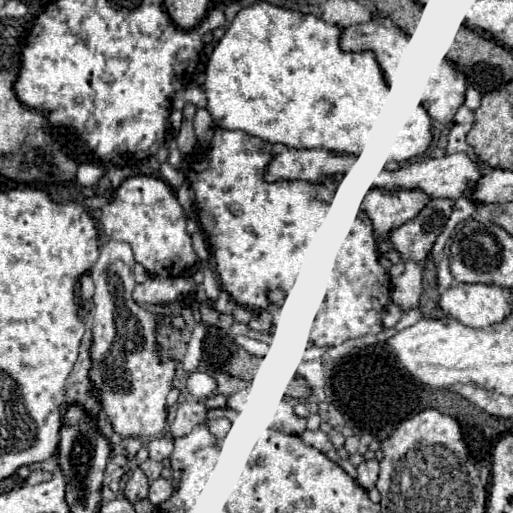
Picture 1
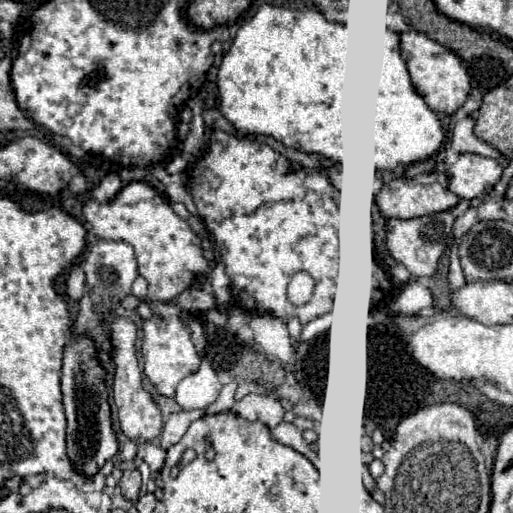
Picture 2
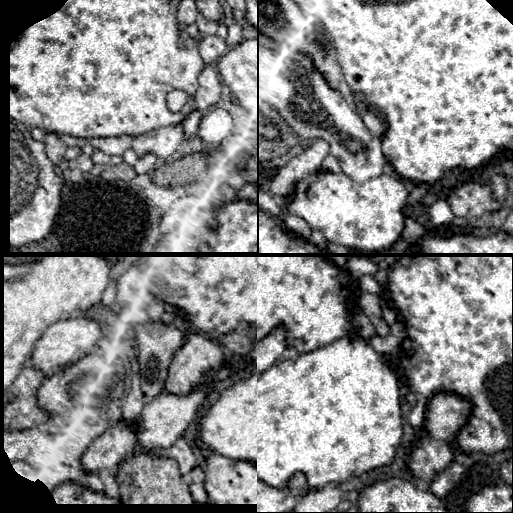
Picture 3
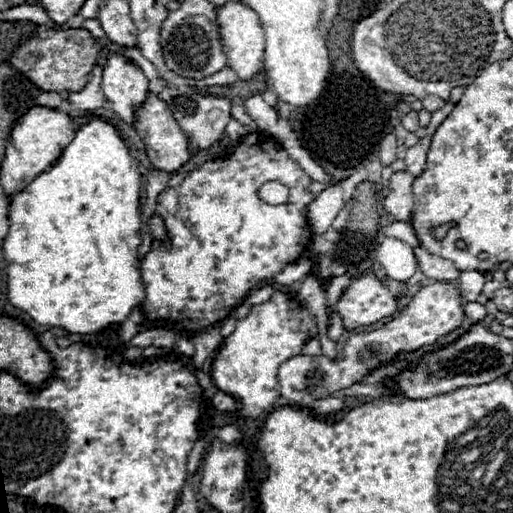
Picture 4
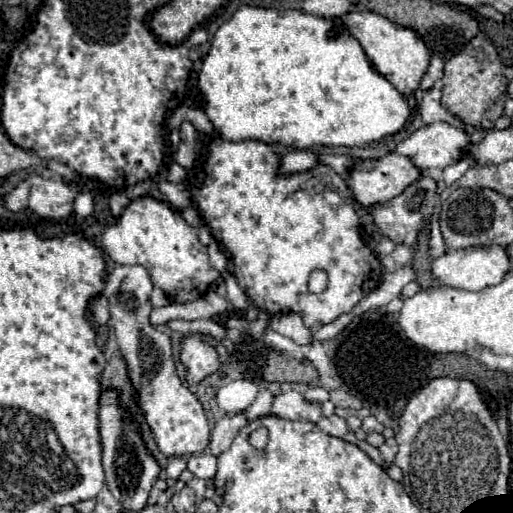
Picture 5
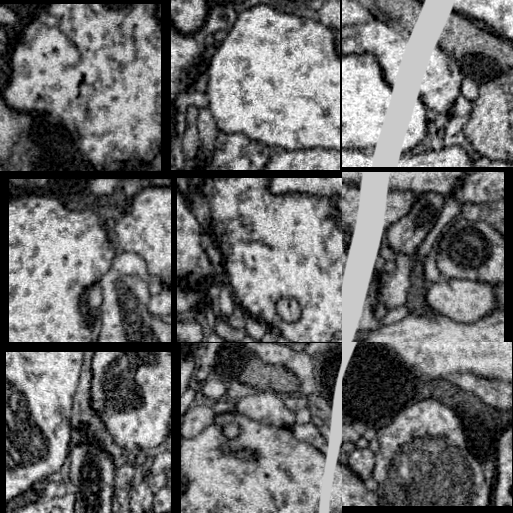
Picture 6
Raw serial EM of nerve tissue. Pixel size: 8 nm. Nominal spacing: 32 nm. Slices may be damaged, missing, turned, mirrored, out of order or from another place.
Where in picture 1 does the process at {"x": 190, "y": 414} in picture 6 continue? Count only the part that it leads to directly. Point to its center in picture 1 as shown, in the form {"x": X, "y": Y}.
{"x": 189, "y": 415}

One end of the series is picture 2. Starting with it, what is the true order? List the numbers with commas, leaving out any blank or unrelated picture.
2, 4, 5, 3, 1, 6

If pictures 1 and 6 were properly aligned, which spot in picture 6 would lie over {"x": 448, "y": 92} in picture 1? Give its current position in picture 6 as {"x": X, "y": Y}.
{"x": 445, "y": 83}

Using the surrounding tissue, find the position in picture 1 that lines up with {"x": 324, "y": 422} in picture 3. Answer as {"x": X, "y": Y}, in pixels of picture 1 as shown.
{"x": 295, "y": 73}

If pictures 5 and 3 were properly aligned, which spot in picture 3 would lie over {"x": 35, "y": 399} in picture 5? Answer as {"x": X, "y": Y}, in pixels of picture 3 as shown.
{"x": 390, "y": 16}

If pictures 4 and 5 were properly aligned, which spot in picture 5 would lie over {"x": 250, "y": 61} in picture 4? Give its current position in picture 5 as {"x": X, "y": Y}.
{"x": 452, "y": 274}

